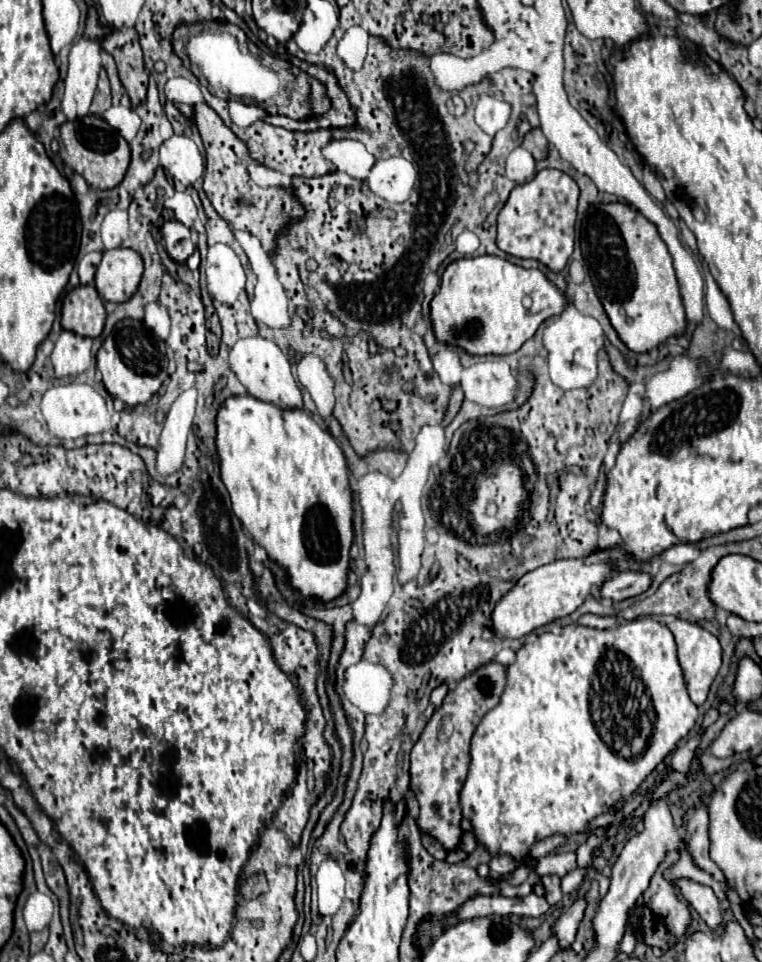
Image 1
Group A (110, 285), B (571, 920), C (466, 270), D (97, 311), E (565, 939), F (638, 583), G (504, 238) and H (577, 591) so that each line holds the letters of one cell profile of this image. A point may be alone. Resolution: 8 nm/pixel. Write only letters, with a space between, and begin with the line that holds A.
A
B E
C
D
F
G
H

